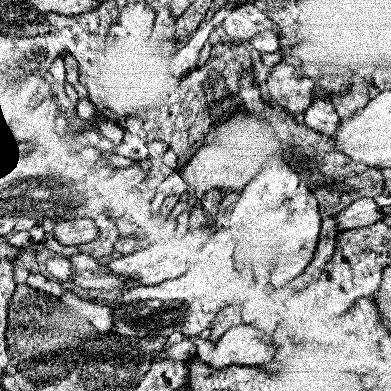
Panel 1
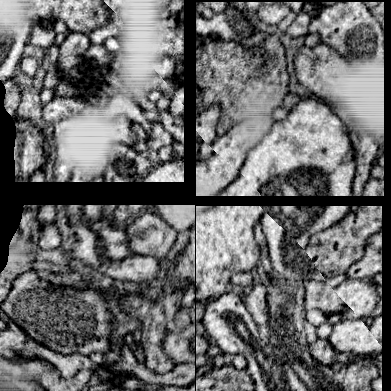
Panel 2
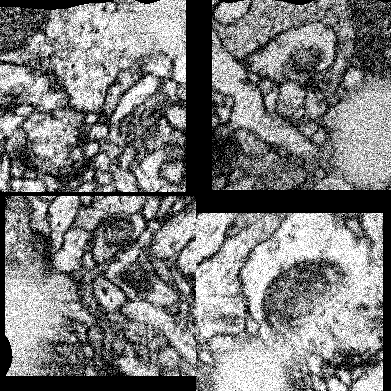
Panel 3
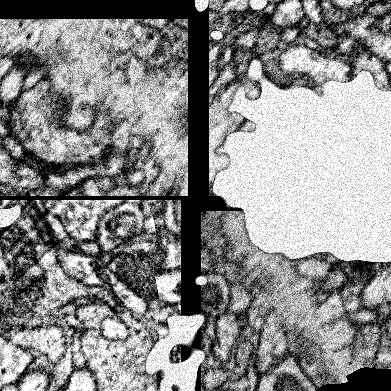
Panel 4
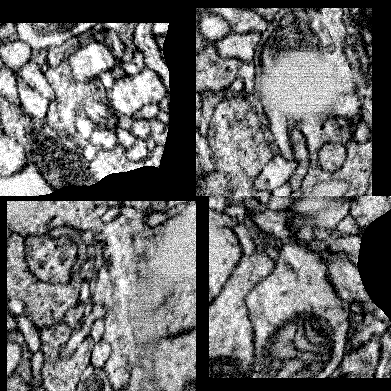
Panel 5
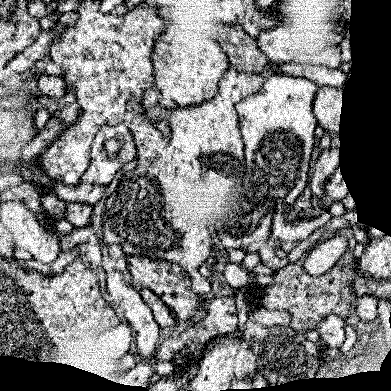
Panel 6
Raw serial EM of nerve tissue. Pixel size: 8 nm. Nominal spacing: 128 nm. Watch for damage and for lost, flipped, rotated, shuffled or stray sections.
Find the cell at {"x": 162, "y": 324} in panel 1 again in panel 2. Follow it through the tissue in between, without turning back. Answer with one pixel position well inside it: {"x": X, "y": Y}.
{"x": 210, "y": 251}

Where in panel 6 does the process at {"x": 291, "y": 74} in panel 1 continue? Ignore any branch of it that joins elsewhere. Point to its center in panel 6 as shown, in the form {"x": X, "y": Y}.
{"x": 331, "y": 108}

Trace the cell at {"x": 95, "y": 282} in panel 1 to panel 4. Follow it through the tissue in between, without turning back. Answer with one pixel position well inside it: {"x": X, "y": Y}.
{"x": 146, "y": 268}

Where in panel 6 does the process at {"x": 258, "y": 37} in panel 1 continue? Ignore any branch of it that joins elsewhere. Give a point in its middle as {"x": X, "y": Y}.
{"x": 242, "y": 8}

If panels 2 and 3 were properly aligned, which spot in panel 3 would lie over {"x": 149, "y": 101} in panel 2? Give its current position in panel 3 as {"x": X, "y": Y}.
{"x": 120, "y": 176}

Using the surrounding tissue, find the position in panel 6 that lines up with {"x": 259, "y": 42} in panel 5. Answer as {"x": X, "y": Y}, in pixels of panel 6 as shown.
{"x": 90, "y": 209}

